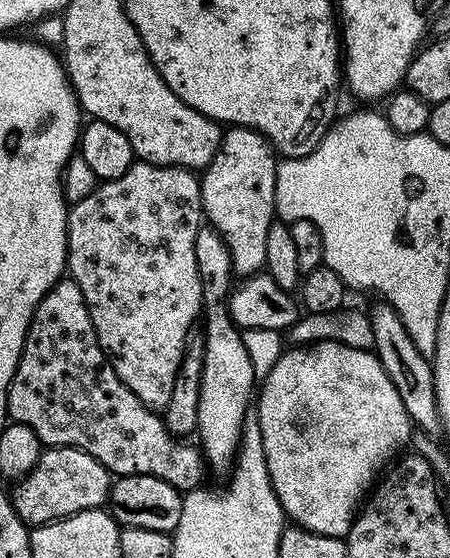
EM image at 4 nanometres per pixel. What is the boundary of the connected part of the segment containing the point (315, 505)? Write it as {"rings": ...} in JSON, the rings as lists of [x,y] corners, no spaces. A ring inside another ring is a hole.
{"rings":[[[323,339],[310,342],[308,345],[297,346],[301,347],[293,347],[290,351],[289,348],[282,350],[273,368],[263,377],[262,383],[265,384],[260,384],[259,394],[255,399],[255,414],[263,433],[263,453],[267,457],[267,473],[271,477],[271,485],[275,489],[282,511],[296,526],[339,539],[348,535],[349,527],[358,514],[359,504],[366,498],[367,492],[374,486],[375,480],[382,474],[386,464],[402,450],[400,447],[408,441],[409,434],[414,434],[415,428],[409,422],[409,415],[403,409],[403,400],[400,399],[399,392],[396,391],[395,385],[391,385],[391,377],[387,377],[383,365],[372,350],[355,349],[335,339]]]}

